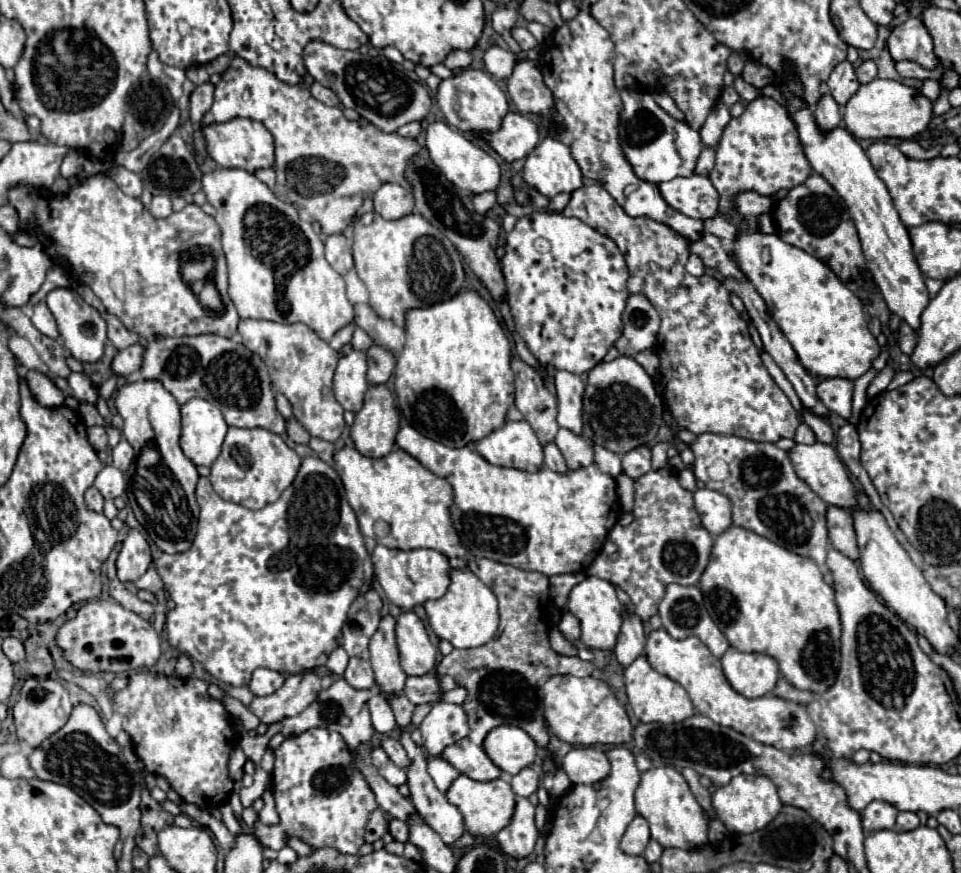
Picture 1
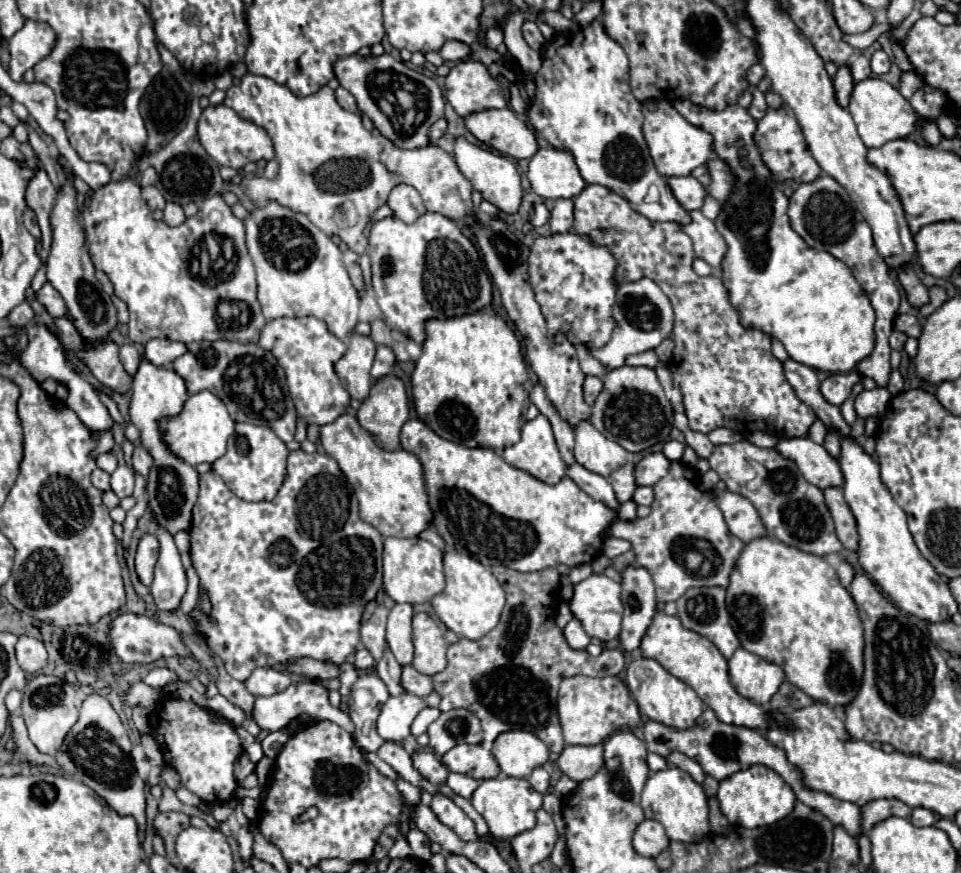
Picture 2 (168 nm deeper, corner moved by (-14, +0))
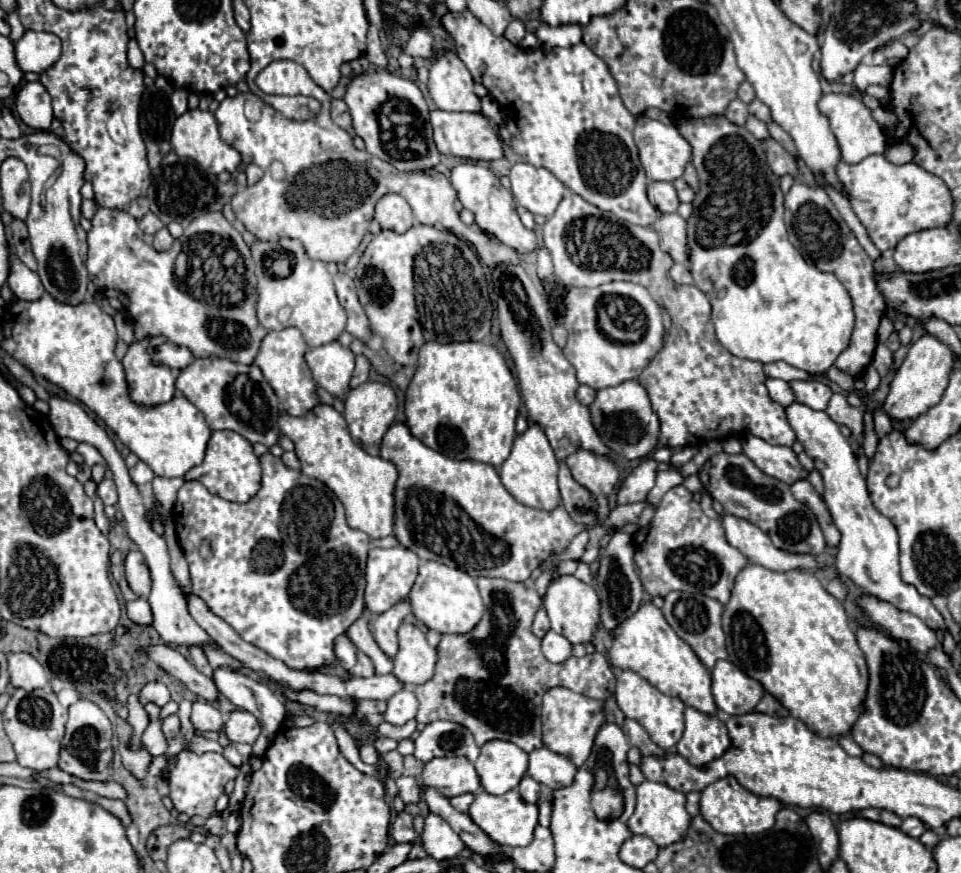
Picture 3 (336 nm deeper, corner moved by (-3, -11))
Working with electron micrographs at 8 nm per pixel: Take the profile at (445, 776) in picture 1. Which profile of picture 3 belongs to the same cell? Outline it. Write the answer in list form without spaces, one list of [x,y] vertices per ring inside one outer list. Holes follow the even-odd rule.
[[[459,794],[459,796],[453,796],[453,798],[449,798],[449,802],[453,804],[453,808],[455,810],[459,810],[459,812],[467,812],[467,808],[469,808],[469,804],[473,802],[473,794]]]

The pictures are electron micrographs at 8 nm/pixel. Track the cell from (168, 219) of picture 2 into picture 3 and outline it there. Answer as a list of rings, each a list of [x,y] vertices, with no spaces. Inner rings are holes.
[[[161,228],[159,232],[155,232],[153,238],[155,238],[155,240],[153,240],[153,246],[155,246],[157,250],[169,250],[169,248],[173,246],[173,236],[169,234],[167,228]]]

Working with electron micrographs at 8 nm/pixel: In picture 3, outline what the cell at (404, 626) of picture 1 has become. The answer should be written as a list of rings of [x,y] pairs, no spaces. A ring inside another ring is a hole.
[[[401,624],[399,652],[393,658],[393,674],[407,686],[425,684],[433,678],[435,662],[437,652],[429,646],[425,634],[413,624]]]

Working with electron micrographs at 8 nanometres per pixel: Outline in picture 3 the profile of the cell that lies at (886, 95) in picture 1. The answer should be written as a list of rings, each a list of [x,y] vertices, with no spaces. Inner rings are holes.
[[[825,94],[819,100],[819,110],[829,118],[831,122],[831,130],[839,140],[841,146],[841,156],[843,162],[851,162],[857,164],[863,158],[867,158],[869,154],[883,154],[887,148],[887,136],[885,130],[881,128],[881,124],[873,118],[871,110],[863,104],[861,98],[851,96],[851,94]]]

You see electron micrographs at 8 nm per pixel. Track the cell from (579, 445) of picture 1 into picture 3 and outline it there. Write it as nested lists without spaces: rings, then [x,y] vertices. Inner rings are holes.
[[[577,450],[565,458],[573,478],[593,494],[611,494],[619,482],[619,470],[609,456]]]

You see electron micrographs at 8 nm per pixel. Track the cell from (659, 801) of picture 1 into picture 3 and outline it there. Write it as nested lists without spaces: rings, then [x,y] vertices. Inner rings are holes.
[[[645,780],[637,786],[637,806],[633,816],[629,818],[629,828],[633,834],[649,836],[659,848],[665,848],[669,844],[675,844],[683,840],[689,832],[691,816],[685,808],[685,794],[669,788],[667,784],[657,784],[651,780]]]

